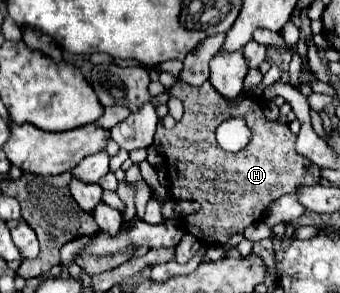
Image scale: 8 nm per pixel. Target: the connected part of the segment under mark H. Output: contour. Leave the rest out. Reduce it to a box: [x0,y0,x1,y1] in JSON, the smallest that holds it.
[155,80,321,242]

